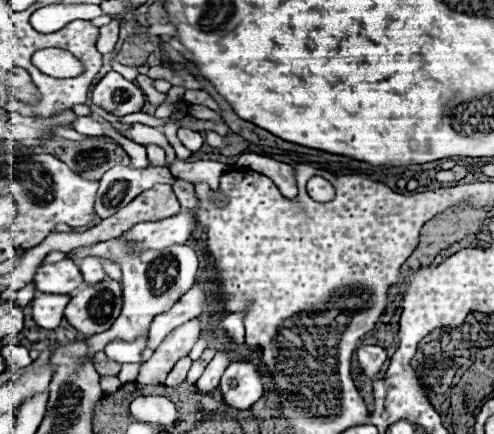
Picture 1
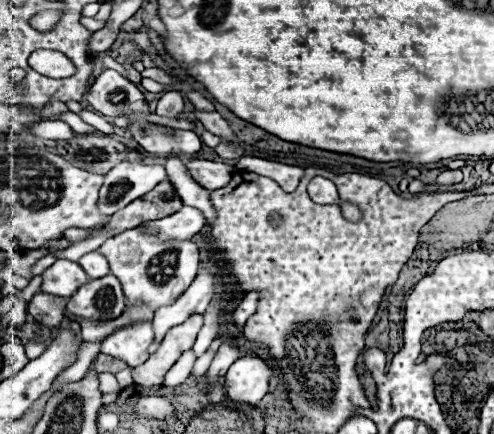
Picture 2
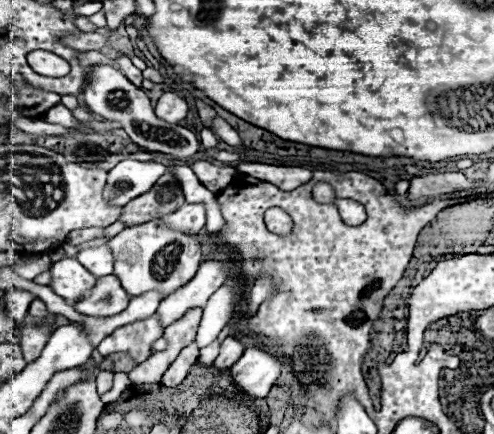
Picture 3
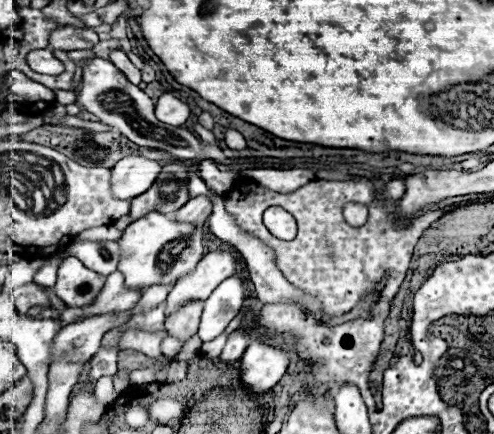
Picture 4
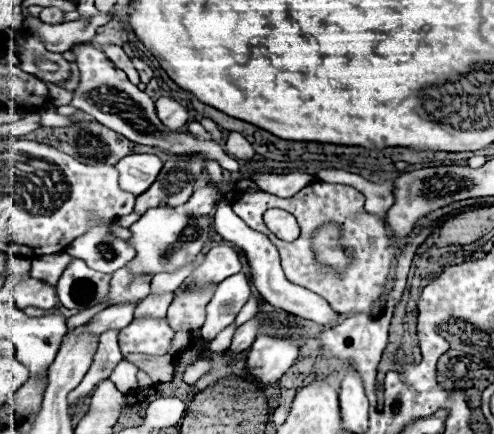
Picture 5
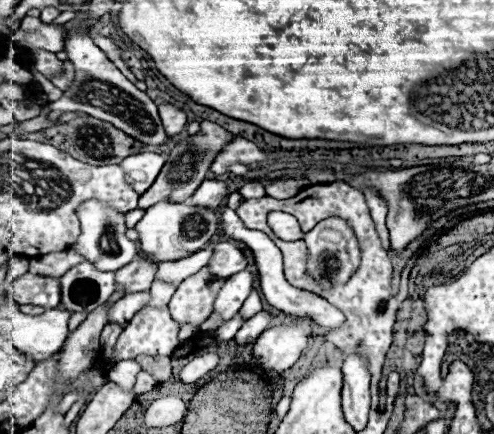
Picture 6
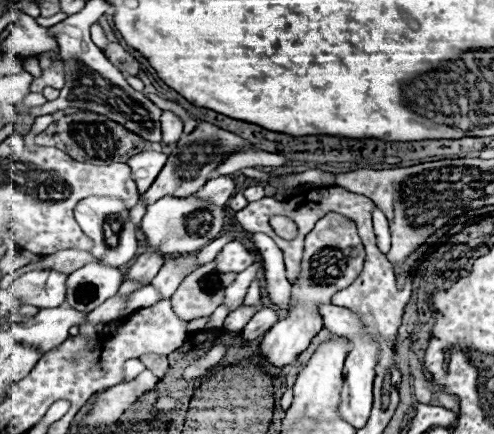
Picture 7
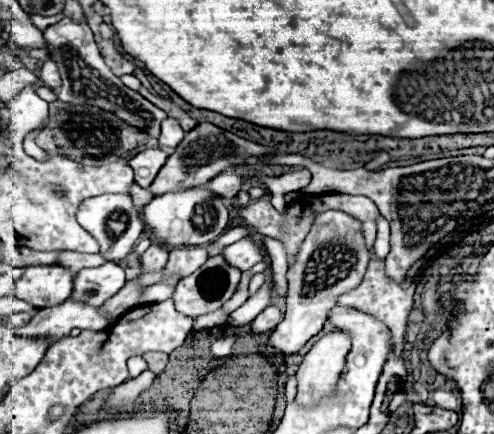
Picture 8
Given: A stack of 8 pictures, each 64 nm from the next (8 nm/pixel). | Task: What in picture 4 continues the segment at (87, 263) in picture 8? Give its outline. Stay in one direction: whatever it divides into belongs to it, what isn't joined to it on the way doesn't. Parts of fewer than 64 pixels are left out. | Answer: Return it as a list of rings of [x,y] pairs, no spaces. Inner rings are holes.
[[[48,258],[48,260],[46,260],[46,264],[36,272],[34,282],[36,282],[36,284],[42,284],[42,286],[48,286],[48,288],[52,288],[52,286],[54,286],[54,282],[56,282],[56,268],[58,268],[58,264],[60,264],[60,262],[62,262],[62,260]]]

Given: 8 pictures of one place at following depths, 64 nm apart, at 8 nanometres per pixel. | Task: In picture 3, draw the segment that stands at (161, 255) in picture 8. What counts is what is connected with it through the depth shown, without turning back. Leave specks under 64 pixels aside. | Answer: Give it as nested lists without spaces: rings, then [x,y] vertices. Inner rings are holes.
[[[110,274],[98,278],[96,286],[78,302],[74,302],[74,310],[86,316],[106,318],[106,316],[120,314],[128,306],[128,302],[130,296],[124,290],[120,290],[120,280],[114,274]]]

